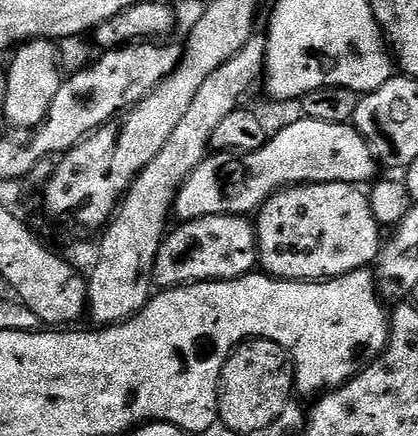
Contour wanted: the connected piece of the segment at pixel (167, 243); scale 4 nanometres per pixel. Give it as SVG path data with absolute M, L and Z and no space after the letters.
M213 215L185 221L163 238L151 272L160 290L192 285L198 281L232 281L256 272L259 265L259 240L255 226L243 215Z

